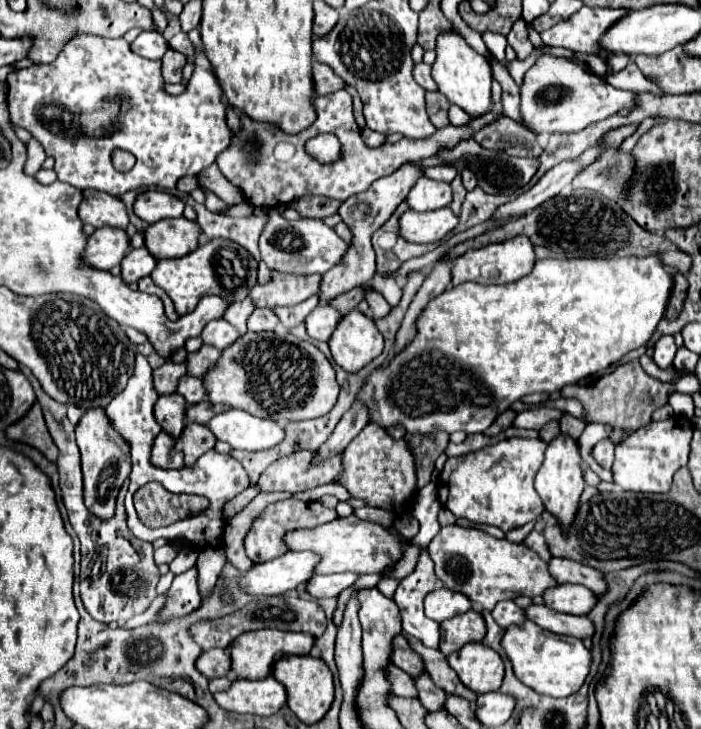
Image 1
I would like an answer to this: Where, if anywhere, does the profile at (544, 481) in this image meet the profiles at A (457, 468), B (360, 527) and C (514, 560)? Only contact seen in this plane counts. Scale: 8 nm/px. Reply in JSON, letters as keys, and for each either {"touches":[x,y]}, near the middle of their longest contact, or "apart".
{"A":{"touches":[535,477]},"B":"apart","C":"apart"}

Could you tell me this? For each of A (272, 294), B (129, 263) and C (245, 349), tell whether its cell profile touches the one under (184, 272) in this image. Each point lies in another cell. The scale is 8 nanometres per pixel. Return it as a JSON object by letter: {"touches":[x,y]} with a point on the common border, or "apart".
{"A":{"touches":[251,288]},"B":{"touches":[154,268]},"C":"apart"}

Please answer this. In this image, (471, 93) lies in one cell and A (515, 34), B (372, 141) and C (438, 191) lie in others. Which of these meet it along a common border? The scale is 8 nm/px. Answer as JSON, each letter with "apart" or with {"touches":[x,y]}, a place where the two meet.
{"A":"apart","B":"apart","C":"apart"}

